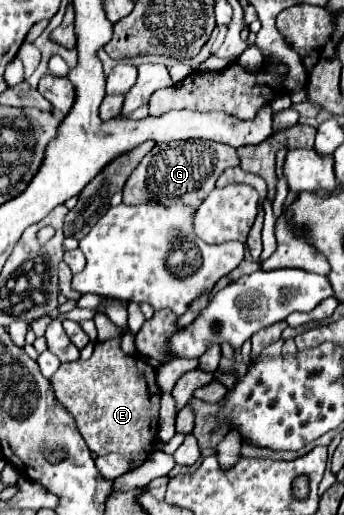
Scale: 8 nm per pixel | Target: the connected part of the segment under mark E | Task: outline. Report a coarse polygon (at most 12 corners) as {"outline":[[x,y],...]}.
{"outline":[[96,343],[50,377],[92,453],[158,433],[156,369]]}

